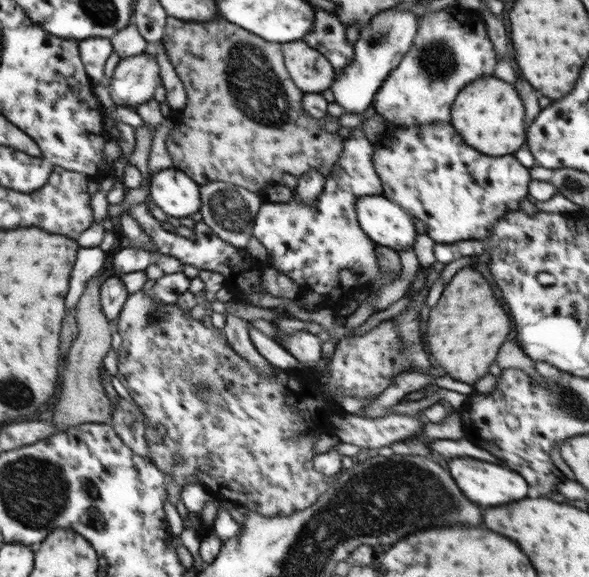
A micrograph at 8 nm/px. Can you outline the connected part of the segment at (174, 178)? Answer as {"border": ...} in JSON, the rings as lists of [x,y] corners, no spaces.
{"border":[[[174,167],[154,172],[150,179],[149,198],[164,213],[177,219],[198,217],[200,195],[200,185]]]}

